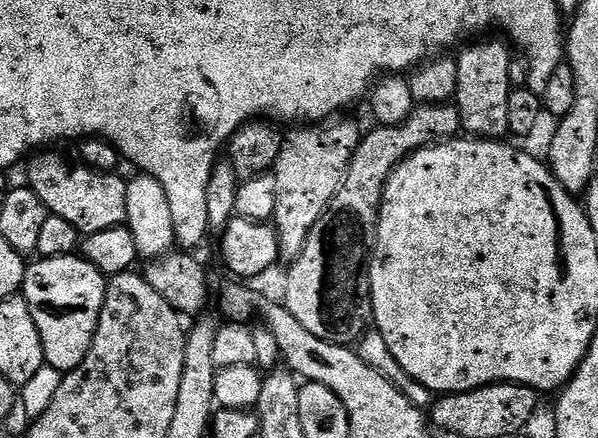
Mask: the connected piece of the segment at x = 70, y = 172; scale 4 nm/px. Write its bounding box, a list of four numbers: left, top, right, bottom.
[26,151,127,235]

